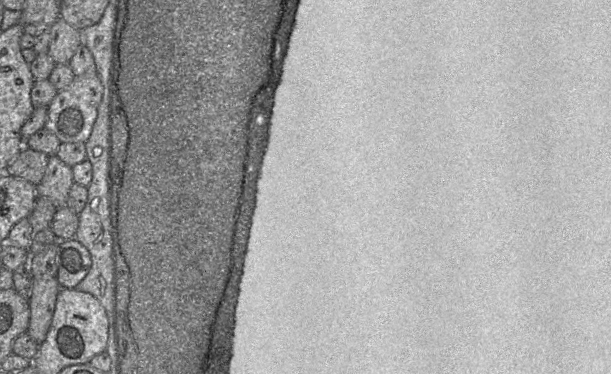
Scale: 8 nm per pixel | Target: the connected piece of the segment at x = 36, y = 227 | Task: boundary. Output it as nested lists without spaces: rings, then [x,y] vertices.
[[[37,197],[34,209],[29,217],[31,245],[28,251],[30,256],[39,253],[44,247],[59,241],[52,229],[53,218],[58,208],[48,198]]]

